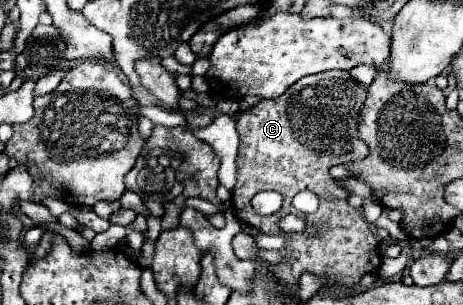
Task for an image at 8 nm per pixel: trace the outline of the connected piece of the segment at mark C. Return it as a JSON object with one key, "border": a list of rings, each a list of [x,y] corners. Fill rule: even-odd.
{"border":[[[323,71],[323,73],[315,73],[315,75],[307,75],[307,77],[299,79],[281,97],[261,99],[249,111],[243,111],[243,113],[235,115],[237,133],[239,133],[241,143],[239,143],[239,153],[237,153],[237,185],[231,191],[233,193],[231,203],[233,203],[237,219],[251,225],[251,227],[261,229],[267,235],[279,235],[277,221],[283,215],[295,213],[295,207],[291,205],[291,199],[299,191],[309,189],[321,201],[319,209],[313,215],[305,215],[307,229],[303,233],[291,233],[289,235],[289,241],[283,249],[283,261],[275,267],[269,267],[275,273],[275,277],[289,287],[297,287],[299,275],[303,271],[315,273],[319,277],[325,275],[329,285],[335,285],[335,283],[355,285],[355,283],[359,283],[359,279],[365,273],[375,273],[381,267],[379,241],[375,239],[373,231],[369,229],[363,213],[349,205],[349,201],[347,201],[349,191],[329,175],[329,169],[333,165],[359,161],[359,159],[365,159],[367,153],[369,153],[367,145],[357,135],[357,119],[359,119],[359,111],[363,107],[365,97],[367,97],[367,87],[361,85],[359,81],[355,81],[347,71]],[[265,189],[273,189],[273,191],[279,191],[283,195],[283,207],[269,217],[257,215],[251,207],[251,197],[259,191],[265,191]],[[313,225],[319,227],[317,233],[311,233],[309,227],[313,227]]]}

